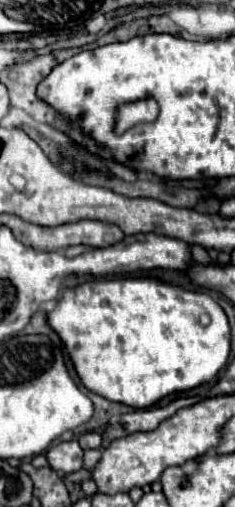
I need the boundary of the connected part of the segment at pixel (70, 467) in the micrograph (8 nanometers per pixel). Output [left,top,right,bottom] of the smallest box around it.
[46,441,82,475]

